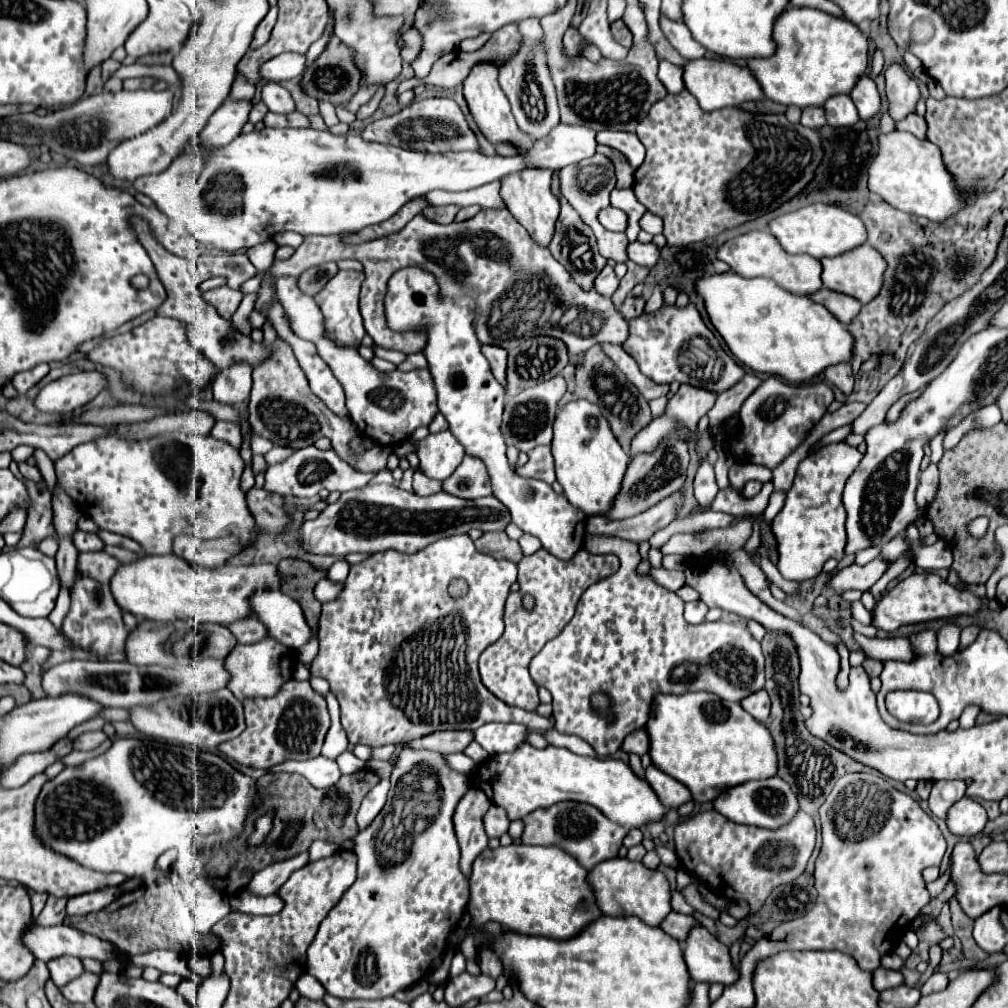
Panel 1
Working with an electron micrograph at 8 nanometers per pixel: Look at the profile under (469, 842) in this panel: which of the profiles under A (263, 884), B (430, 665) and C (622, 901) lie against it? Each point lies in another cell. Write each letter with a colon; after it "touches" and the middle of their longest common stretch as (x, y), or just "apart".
A: apart
B: apart
C: apart

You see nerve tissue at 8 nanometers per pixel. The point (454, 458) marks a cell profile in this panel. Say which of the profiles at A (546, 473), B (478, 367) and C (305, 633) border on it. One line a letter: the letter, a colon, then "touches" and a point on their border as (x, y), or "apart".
A: apart
B: touches (458, 440)
C: apart

